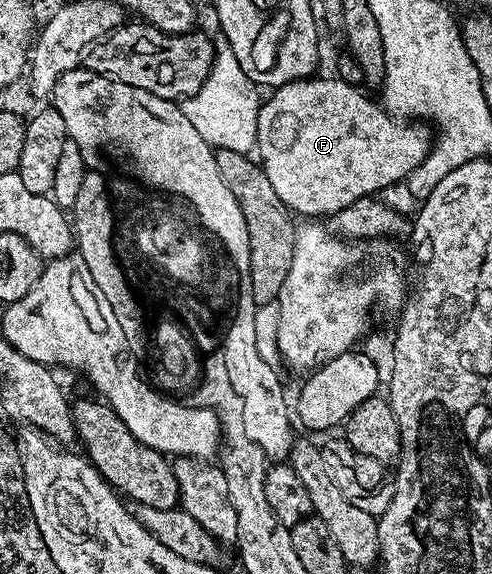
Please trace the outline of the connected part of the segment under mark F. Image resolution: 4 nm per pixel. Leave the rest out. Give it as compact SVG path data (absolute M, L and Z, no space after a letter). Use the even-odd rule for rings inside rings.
M309 77L306 79L295 79L286 85L275 88L271 92L272 95L263 100L260 105L260 112L258 113L257 125L257 141L255 150L260 153L258 162L263 167L266 177L270 181L274 193L278 193L278 197L282 197L282 201L287 205L289 211L295 213L300 217L324 217L320 215L328 215L328 217L335 217L340 210L346 209L347 206L354 205L354 201L359 198L366 198L368 196L375 196L377 193L383 193L388 186L393 186L396 183L403 183L409 177L415 167L422 168L425 166L429 151L434 146L433 132L428 132L423 122L420 121L401 121L399 118L393 117L384 110L379 102L376 103L372 99L367 99L363 95L360 87L352 87L346 84L337 77L331 79L320 79L321 77Z

